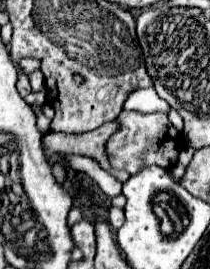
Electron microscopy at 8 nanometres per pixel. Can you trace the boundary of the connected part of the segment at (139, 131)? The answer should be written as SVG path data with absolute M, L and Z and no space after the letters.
M123 111L117 121L121 121L121 133L117 133L117 137L113 137L113 141L109 141L107 145L107 153L113 169L125 169L129 175L137 175L151 165L171 169L177 163L179 151L185 147L185 143L181 133L177 131L177 149L175 149L171 139L171 125L165 113L159 111L159 113L143 115L139 111Z

